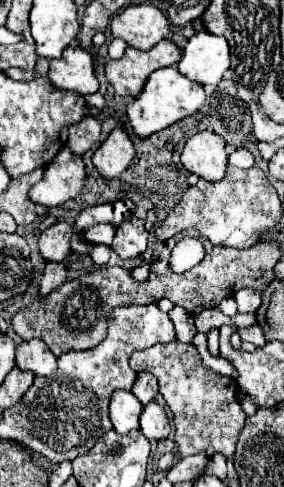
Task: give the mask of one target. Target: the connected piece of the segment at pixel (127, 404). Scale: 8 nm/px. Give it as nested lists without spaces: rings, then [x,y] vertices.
[[[116,390],[110,398],[110,422],[118,434],[128,434],[128,430],[136,430],[140,418],[142,404],[128,390]]]

